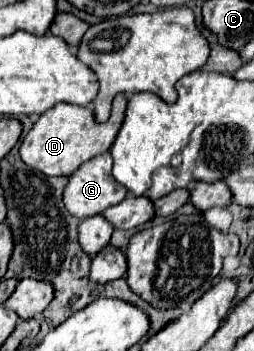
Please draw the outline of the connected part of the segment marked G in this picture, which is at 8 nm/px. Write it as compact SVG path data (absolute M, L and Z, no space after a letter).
M106 151L102 155L92 157L84 165L80 165L80 169L76 173L70 175L70 181L68 181L66 191L64 191L64 205L72 215L86 219L86 217L92 217L92 215L100 215L108 207L120 203L126 197L126 193L128 193L126 187L116 183L114 177L112 177L112 155Z

